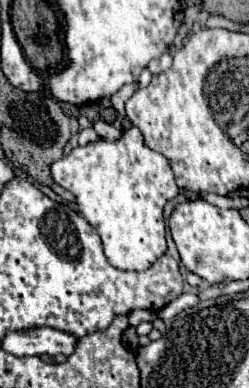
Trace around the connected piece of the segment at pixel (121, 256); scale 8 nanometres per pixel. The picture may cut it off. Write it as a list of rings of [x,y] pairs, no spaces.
[[[127,129],[117,141],[103,141],[99,138],[99,141],[89,143],[85,147],[75,147],[69,155],[63,155],[61,159],[51,163],[51,177],[57,185],[61,185],[77,197],[79,213],[101,235],[105,255],[109,263],[113,263],[113,267],[125,271],[145,271],[167,251],[163,207],[169,199],[179,195],[179,187],[175,183],[167,159],[161,153],[155,153],[149,147],[145,147],[141,131]]]

